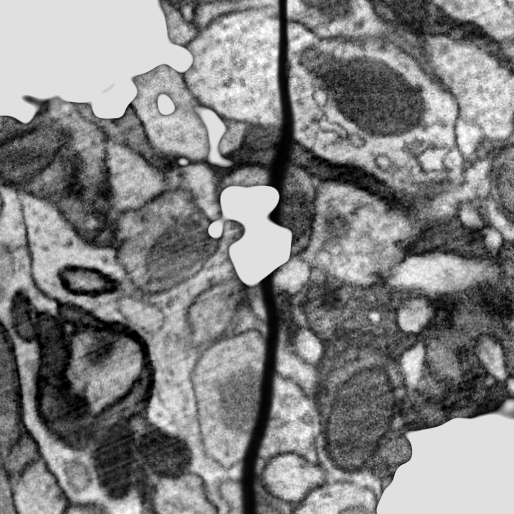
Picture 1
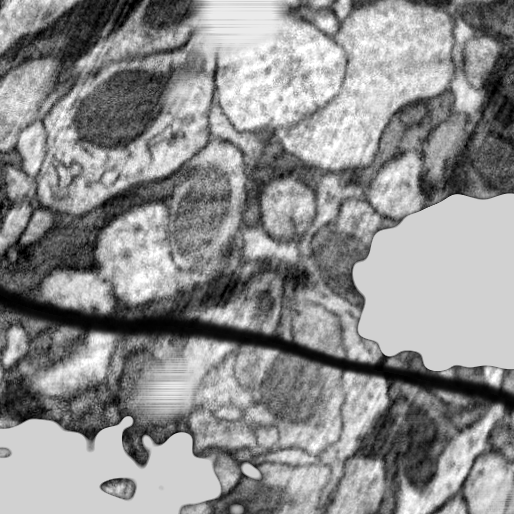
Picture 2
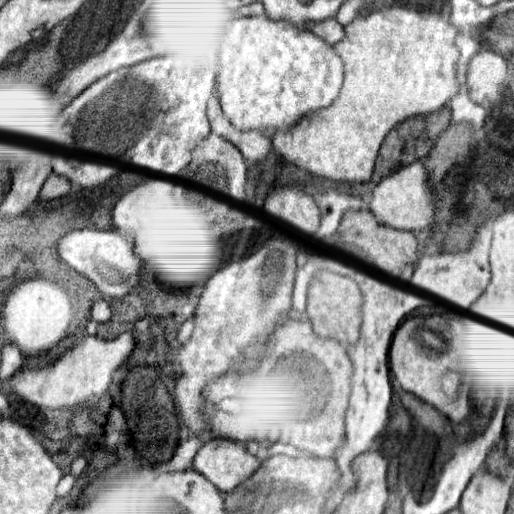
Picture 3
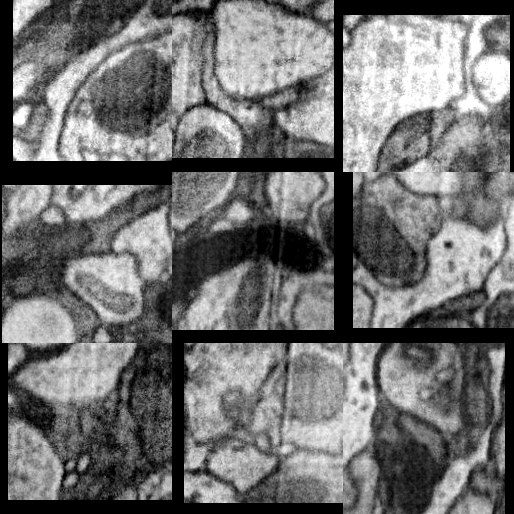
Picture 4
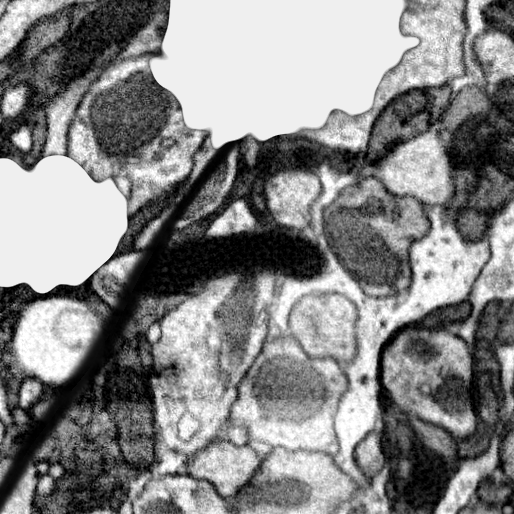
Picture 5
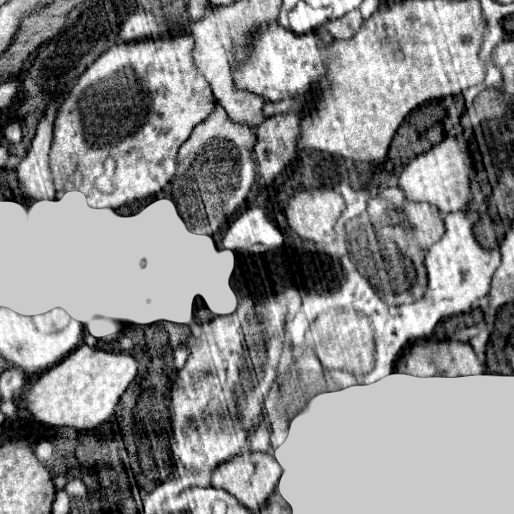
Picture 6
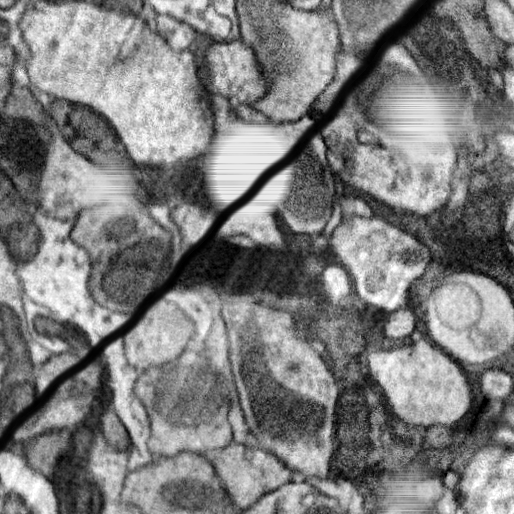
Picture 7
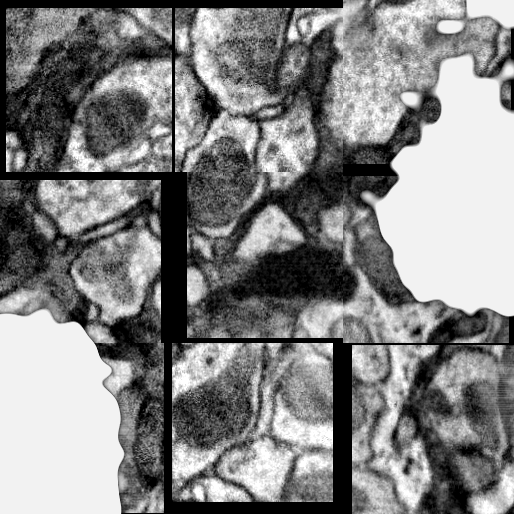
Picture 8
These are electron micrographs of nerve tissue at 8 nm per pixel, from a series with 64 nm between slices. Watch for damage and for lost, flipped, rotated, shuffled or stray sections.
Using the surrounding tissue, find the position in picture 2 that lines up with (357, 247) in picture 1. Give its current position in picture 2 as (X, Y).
(132, 270)

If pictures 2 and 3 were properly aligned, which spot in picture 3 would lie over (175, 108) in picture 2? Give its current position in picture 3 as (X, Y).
(173, 111)

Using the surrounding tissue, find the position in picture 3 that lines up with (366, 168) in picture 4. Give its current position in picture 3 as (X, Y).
(365, 172)

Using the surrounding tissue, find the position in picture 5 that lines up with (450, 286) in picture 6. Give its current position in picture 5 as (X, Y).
(441, 279)

